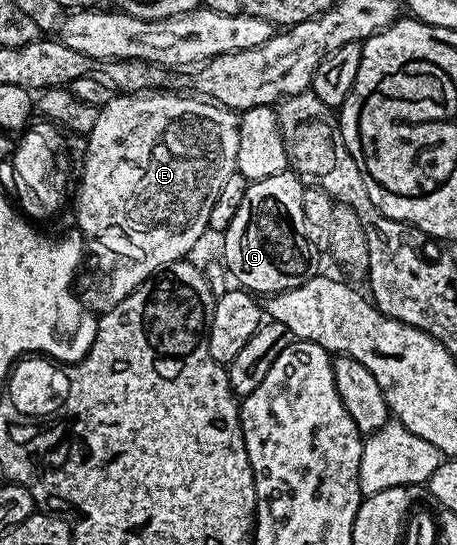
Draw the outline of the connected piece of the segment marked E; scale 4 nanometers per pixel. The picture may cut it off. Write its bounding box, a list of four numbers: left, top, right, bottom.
[75,92,240,311]

